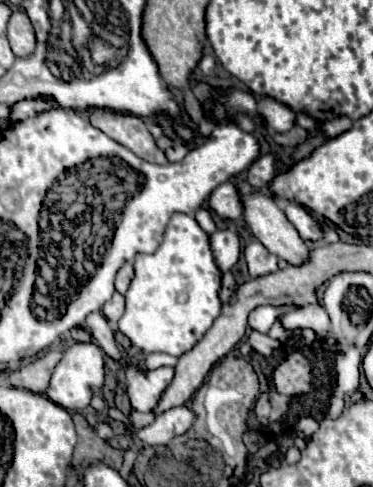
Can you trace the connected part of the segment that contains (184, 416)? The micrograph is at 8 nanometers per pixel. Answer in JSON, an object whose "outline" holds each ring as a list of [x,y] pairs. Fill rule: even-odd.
{"outline":[[[187,406],[171,408],[169,412],[163,412],[155,418],[153,424],[145,428],[129,428],[133,436],[139,440],[151,444],[151,446],[167,446],[175,436],[185,434],[193,424],[193,412]]]}

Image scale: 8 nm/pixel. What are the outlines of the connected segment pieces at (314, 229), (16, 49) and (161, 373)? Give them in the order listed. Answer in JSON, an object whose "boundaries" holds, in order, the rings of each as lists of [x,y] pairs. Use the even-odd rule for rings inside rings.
{"boundaries":[[[[291,202],[287,208],[285,208],[285,214],[287,214],[287,220],[295,226],[295,230],[299,232],[299,236],[303,240],[311,240],[311,242],[319,242],[323,238],[323,226],[321,222],[317,222],[313,218],[313,214],[301,206],[301,204],[295,204]]],[[[21,8],[13,10],[9,18],[9,26],[7,26],[7,36],[9,36],[9,44],[15,56],[29,56],[33,52],[35,32],[33,32],[31,20],[25,14],[25,10]]],[[[129,366],[123,372],[127,380],[127,394],[131,406],[137,412],[151,412],[161,398],[161,392],[173,378],[173,368],[159,368],[151,372],[141,372],[137,366]]]]}

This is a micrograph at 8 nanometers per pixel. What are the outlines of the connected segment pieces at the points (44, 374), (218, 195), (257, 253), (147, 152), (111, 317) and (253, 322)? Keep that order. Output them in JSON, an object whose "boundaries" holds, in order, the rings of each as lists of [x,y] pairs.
{"boundaries":[[[[51,350],[43,358],[37,358],[35,362],[21,366],[19,370],[13,370],[7,374],[7,380],[15,388],[25,388],[35,394],[43,394],[49,386],[49,378],[57,362],[61,360],[61,352]]],[[[223,182],[219,184],[207,198],[209,202],[209,210],[215,212],[221,218],[227,220],[237,220],[243,214],[241,208],[241,200],[237,196],[237,190],[233,188],[233,182]]],[[[253,240],[251,244],[247,244],[245,248],[245,260],[247,260],[247,268],[249,268],[249,276],[251,278],[259,278],[271,272],[277,272],[277,256],[271,254],[261,242]]],[[[97,108],[97,110],[91,110],[89,120],[95,128],[99,128],[109,138],[129,148],[139,158],[153,162],[153,164],[167,164],[163,150],[155,146],[155,140],[141,118]]],[[[115,292],[111,296],[111,300],[107,300],[103,304],[103,314],[111,324],[115,324],[123,316],[123,312],[125,312],[125,298],[119,292]]],[[[257,306],[251,314],[249,314],[249,326],[257,332],[267,332],[277,318],[283,314],[283,310],[273,308],[273,306]]]]}

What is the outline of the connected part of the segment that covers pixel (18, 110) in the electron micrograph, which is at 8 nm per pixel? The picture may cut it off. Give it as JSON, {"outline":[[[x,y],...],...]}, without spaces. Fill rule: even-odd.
{"outline":[[[33,98],[33,100],[23,100],[23,102],[17,102],[13,106],[13,112],[11,112],[11,120],[25,120],[25,118],[31,118],[43,110],[49,110],[51,104],[43,98]]]}

